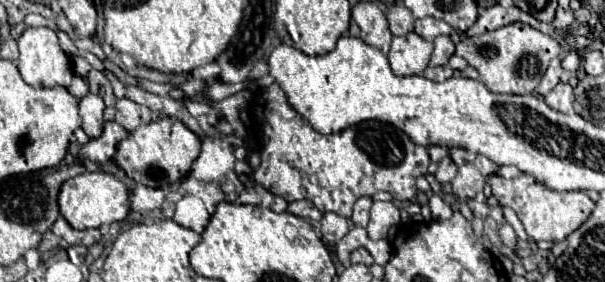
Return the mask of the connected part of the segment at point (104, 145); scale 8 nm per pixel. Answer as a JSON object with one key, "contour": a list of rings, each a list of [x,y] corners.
{"contour":[[[106,122],[102,136],[96,138],[96,140],[86,142],[82,146],[80,154],[82,156],[88,156],[88,160],[92,160],[96,164],[106,164],[106,162],[110,162],[114,158],[120,140],[124,140],[126,136],[128,136],[128,132],[120,124]]]}

